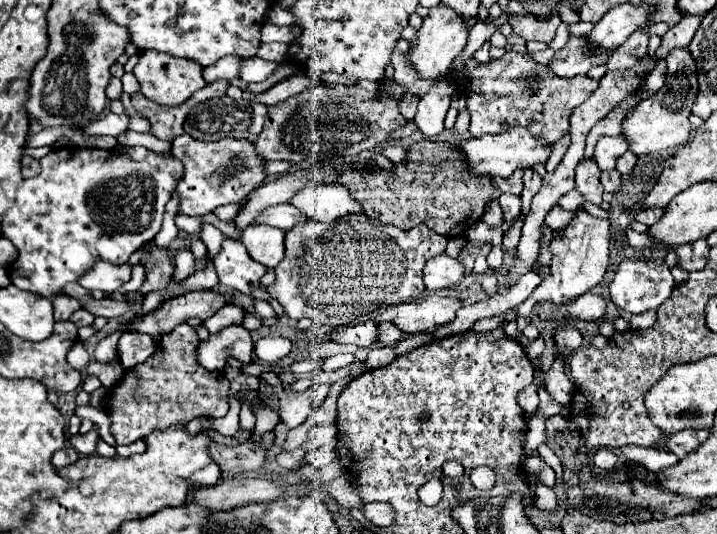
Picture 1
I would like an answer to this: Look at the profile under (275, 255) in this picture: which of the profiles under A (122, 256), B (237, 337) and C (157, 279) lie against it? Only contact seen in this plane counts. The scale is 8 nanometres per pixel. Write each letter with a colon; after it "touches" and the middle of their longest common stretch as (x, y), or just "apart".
A: apart
B: apart
C: apart

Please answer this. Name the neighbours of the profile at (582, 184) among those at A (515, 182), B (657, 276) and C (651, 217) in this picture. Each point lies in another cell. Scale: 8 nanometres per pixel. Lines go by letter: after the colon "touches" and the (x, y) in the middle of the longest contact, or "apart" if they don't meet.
A: apart
B: apart
C: apart

